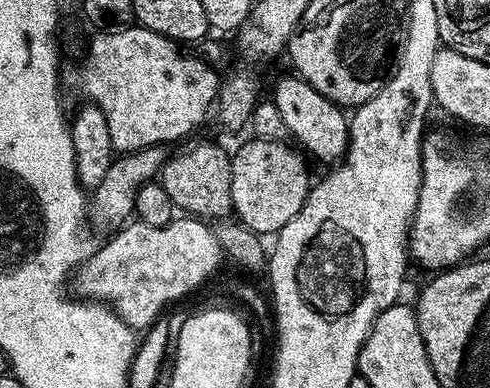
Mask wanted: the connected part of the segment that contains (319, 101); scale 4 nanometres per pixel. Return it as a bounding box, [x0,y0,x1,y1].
[273,75,349,162]

